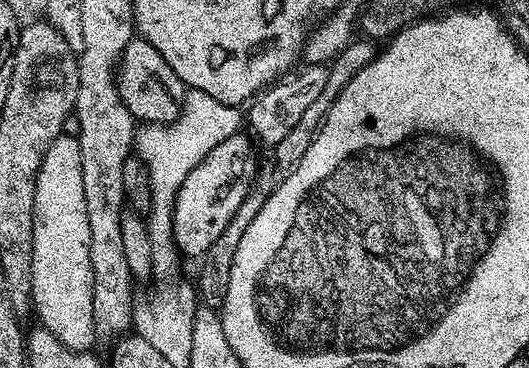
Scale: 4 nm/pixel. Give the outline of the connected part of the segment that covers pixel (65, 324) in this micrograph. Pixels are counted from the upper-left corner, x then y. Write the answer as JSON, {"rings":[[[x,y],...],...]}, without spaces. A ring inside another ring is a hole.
{"rings":[[[61,135],[50,144],[37,172],[36,196],[33,198],[33,250],[31,303],[41,327],[59,338],[69,349],[87,351],[93,347],[91,234],[84,201],[83,170],[77,137]]]}

